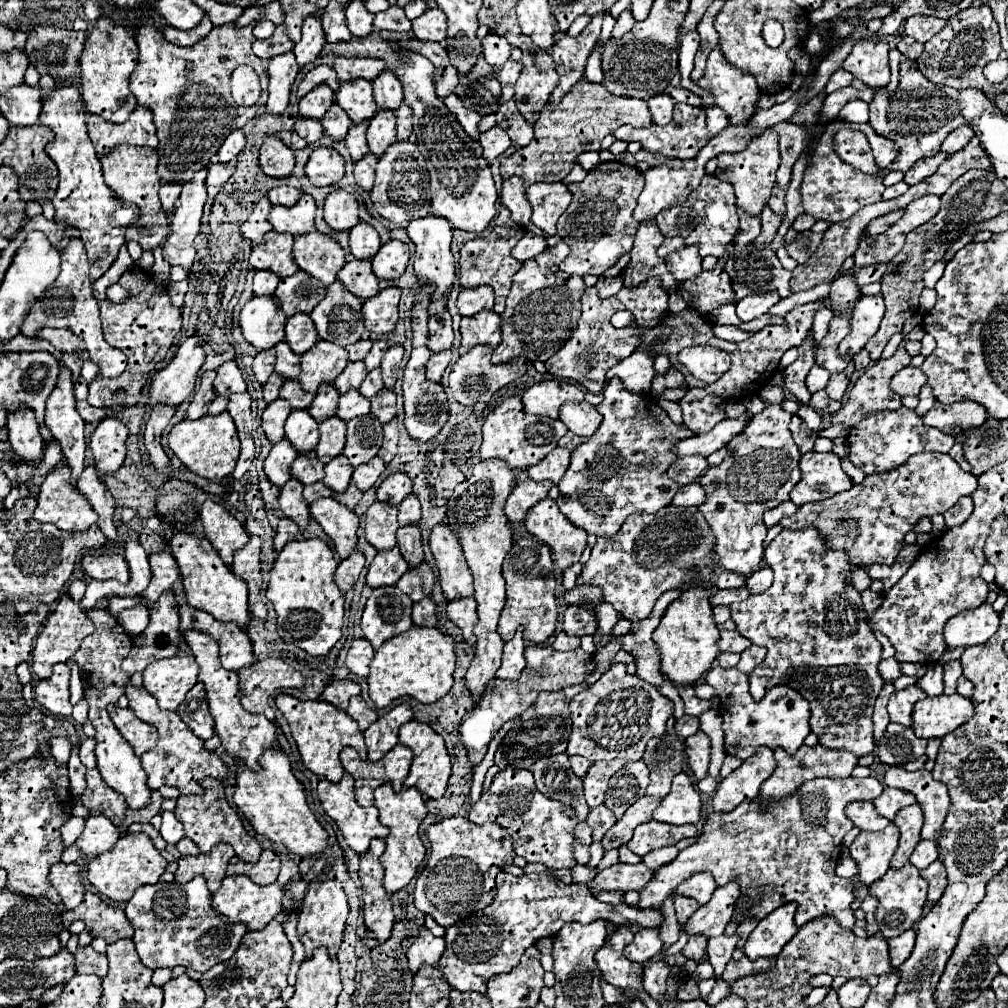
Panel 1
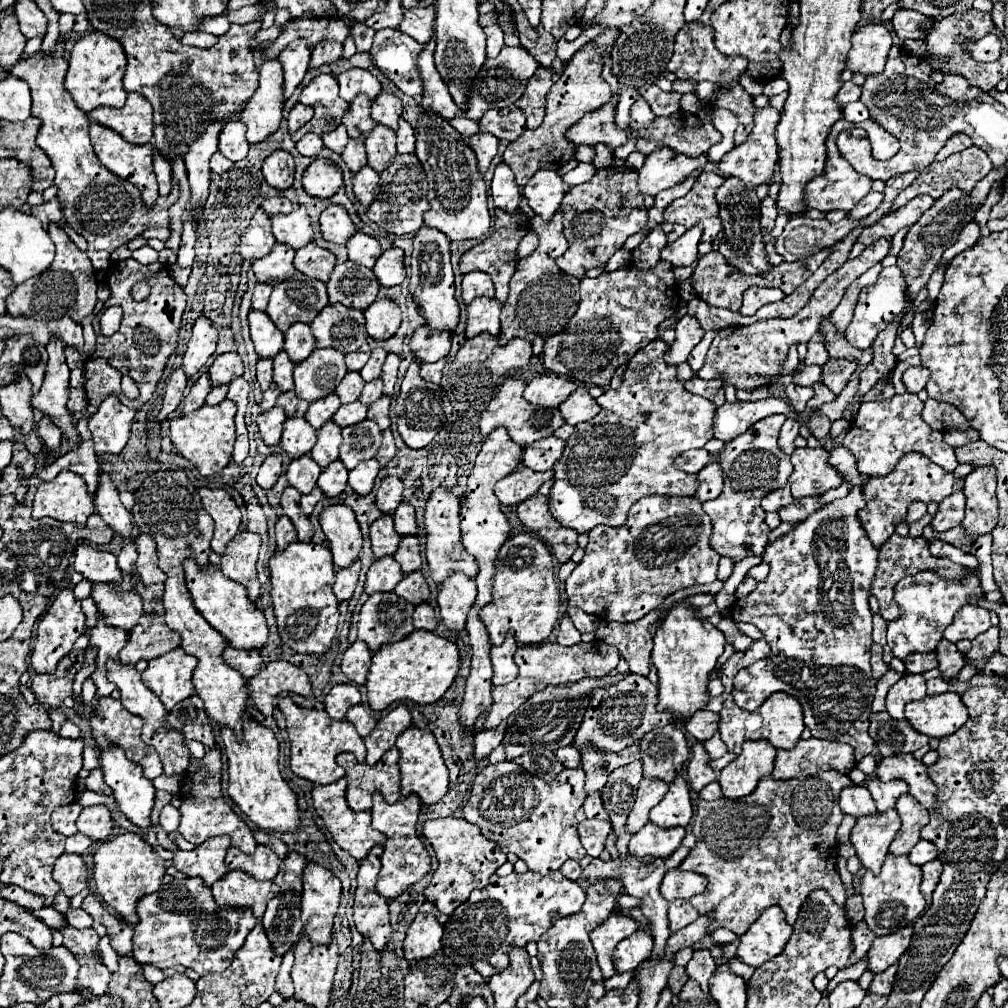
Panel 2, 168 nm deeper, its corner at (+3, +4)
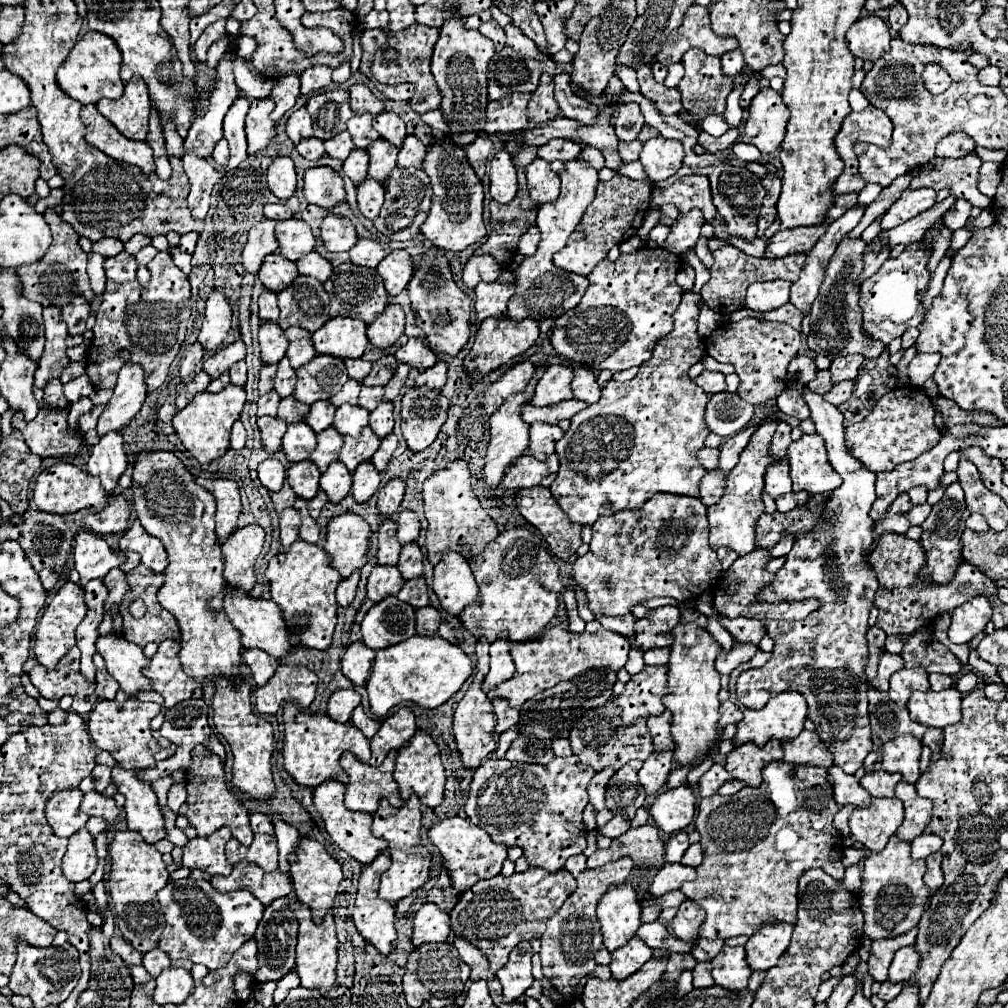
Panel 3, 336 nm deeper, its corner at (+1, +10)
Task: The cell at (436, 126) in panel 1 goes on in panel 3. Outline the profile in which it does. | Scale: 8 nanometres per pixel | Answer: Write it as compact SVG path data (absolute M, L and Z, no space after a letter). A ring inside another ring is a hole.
M436 140L436 144L430 146L426 154L424 172L430 178L434 194L432 208L428 212L426 222L422 224L422 234L432 242L432 246L452 252L462 252L464 248L480 242L486 236L486 226L482 220L484 190L478 176L474 176L474 170L466 160L464 148Z

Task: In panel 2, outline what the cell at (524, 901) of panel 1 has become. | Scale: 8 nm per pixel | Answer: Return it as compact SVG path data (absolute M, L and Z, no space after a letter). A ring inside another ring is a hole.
M492 874L486 888L478 888L470 898L460 904L444 924L442 952L452 958L456 966L470 964L486 980L492 974L502 972L508 966L508 954L512 948L524 948L528 942L538 938L552 926L552 920L576 914L584 906L584 890L562 876L552 874L516 874L500 878Z

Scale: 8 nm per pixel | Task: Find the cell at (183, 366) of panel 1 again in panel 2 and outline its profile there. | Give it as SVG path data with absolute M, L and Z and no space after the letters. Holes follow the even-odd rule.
M200 316L192 328L192 336L188 340L188 350L182 358L182 368L188 378L192 378L204 364L206 360L214 354L218 342L218 332L210 324L206 316Z

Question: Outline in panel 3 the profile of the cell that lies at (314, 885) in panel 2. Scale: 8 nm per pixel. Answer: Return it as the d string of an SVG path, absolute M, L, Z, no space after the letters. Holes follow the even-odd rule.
M302 836L300 842L296 844L296 850L290 854L290 876L292 876L292 882L294 882L296 898L302 904L310 906L310 910L314 912L314 922L320 924L322 916L332 908L338 884L342 882L340 864L324 850L324 846L320 842Z

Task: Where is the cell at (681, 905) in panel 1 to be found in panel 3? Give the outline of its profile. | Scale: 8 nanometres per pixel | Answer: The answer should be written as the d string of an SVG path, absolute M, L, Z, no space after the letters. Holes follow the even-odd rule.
M686 900L680 904L678 914L672 920L672 930L680 940L694 942L694 940L698 940L698 930L704 924L704 918L706 918L704 910L696 902Z

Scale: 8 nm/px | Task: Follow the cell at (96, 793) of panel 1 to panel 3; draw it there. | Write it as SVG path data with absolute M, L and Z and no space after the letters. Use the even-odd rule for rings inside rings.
M98 764L94 770L92 770L92 778L94 778L94 790L96 792L104 792L104 788L112 782L110 780L110 768L108 766L102 766L102 764Z

